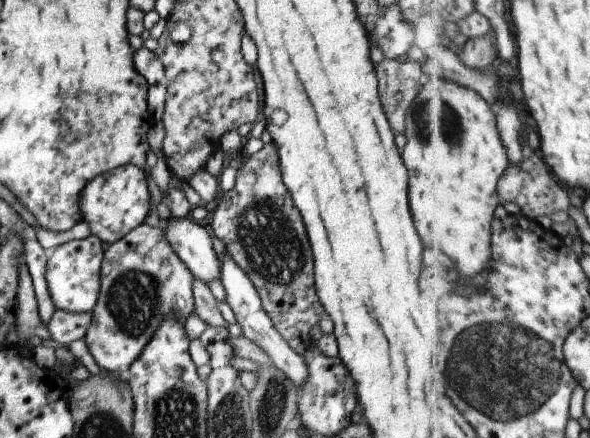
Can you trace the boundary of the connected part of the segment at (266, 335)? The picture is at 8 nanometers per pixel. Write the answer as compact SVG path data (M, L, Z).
M225 251L224 259L219 272L219 279L225 292L225 302L231 308L235 316L235 322L240 326L240 330L244 337L250 342L258 345L270 360L270 364L276 367L284 376L291 380L296 387L296 390L305 384L307 377L307 368L303 355L296 354L290 346L288 346L281 334L276 332L272 326L269 316L261 307L259 293L256 292L254 285L250 279L244 274L244 271L230 258L230 255Z

